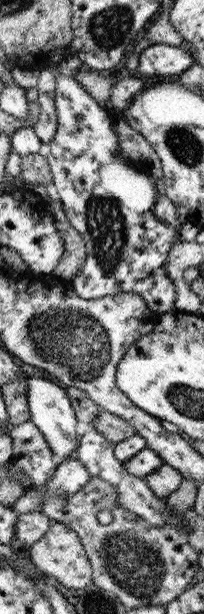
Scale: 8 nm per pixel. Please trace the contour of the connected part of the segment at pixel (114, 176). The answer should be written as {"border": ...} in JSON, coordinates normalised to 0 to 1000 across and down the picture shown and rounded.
{"border":[[[284,116],[265,132],[275,217],[235,228],[211,248],[245,272],[255,298],[284,313],[304,345],[338,366],[392,383],[422,409],[407,432],[333,459],[353,474],[392,487],[480,487],[569,477],[647,476],[686,480],[716,500],[784,515],[858,507],[843,497],[863,476],[838,451],[819,448],[809,430],[843,399],[882,393],[877,371],[828,370],[814,362],[750,350],[750,332],[775,318],[755,290],[608,265],[574,244],[578,223],[559,217],[559,192],[534,186],[534,179],[500,178],[353,122],[314,122]]]}

